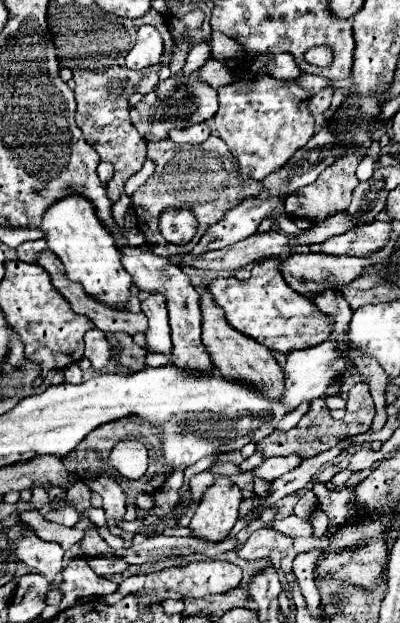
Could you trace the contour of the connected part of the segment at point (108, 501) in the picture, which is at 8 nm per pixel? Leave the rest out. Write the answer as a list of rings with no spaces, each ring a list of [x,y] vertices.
[[[84,477],[84,483],[90,485],[92,491],[98,491],[104,499],[104,511],[106,511],[106,521],[108,521],[108,527],[110,531],[116,529],[122,521],[124,521],[124,501],[126,501],[126,493],[120,489],[120,485],[116,481],[86,481]]]

